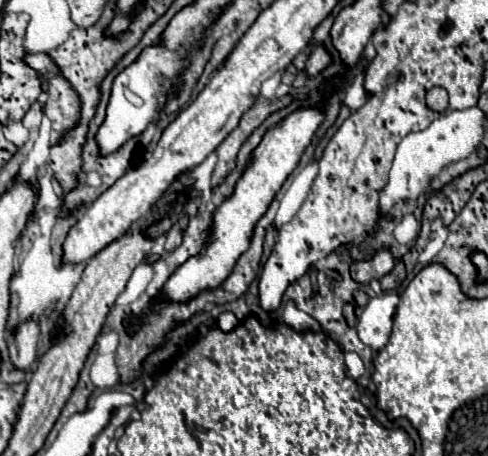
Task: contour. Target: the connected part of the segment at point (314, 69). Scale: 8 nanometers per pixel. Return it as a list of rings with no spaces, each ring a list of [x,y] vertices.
[[[315,45],[313,51],[311,51],[311,55],[307,57],[305,67],[301,69],[301,73],[309,75],[309,77],[315,77],[315,75],[319,75],[321,71],[325,71],[331,63],[333,63],[333,57],[331,57],[329,51],[325,49],[325,45]]]

